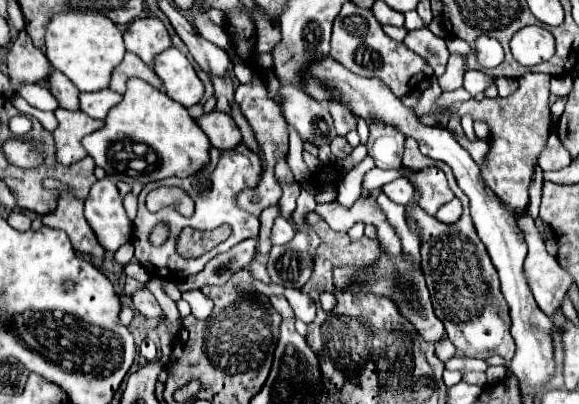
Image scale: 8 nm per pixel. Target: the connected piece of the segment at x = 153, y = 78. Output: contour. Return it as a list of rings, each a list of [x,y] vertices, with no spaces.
[[[126,53],[124,61],[114,69],[112,73],[112,81],[110,81],[110,89],[116,93],[124,93],[126,91],[126,81],[130,77],[140,77],[144,81],[148,81],[150,85],[154,85],[156,89],[164,91],[164,85],[160,81],[160,77],[154,73],[154,69],[150,65],[146,65],[140,57],[136,57],[134,53]]]

